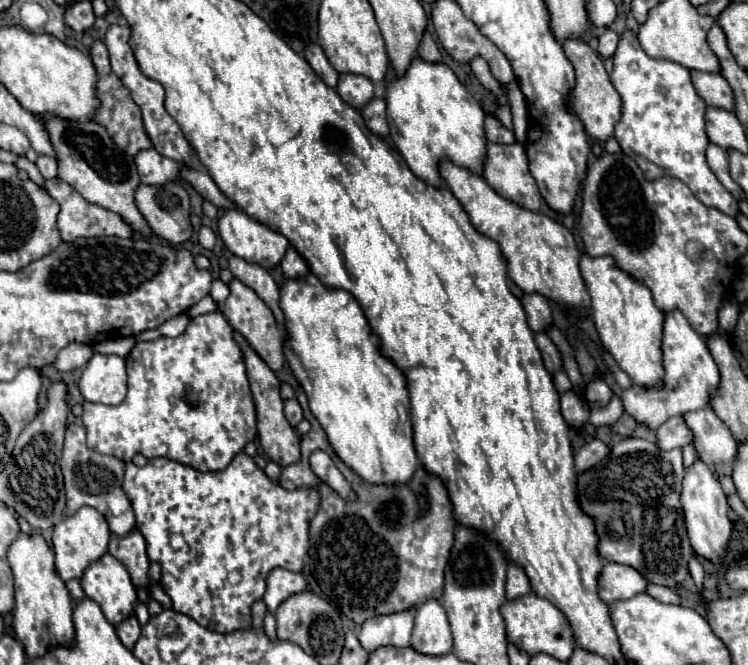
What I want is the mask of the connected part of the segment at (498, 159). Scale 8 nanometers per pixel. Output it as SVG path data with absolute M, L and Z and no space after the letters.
M488 143L488 159L484 165L482 177L488 181L488 185L504 199L528 209L528 211L538 211L542 205L542 195L538 191L538 185L534 177L528 171L528 157L526 149L522 143L512 143L512 145L496 145Z

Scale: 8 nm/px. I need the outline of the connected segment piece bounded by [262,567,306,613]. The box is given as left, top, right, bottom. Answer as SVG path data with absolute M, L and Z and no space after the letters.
M272 569L266 579L266 593L262 601L266 603L268 613L274 613L276 607L294 593L302 593L306 589L306 581L302 573L292 573L288 569Z

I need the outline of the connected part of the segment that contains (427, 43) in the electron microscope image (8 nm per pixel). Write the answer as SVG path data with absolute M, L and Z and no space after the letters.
M428 31L424 33L424 39L422 39L422 43L420 43L418 57L424 59L424 61L428 61L428 63L442 63L440 51L438 51L438 47L436 47L436 43L434 43L434 39L430 37Z

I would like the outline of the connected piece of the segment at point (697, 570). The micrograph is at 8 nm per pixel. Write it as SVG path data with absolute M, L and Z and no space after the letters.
M693 557L688 563L688 569L695 585L699 590L703 589L704 569L696 557Z

